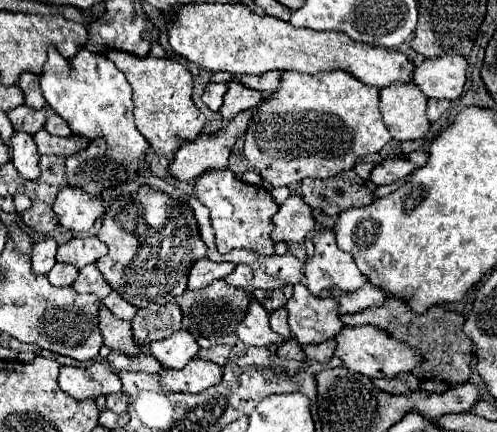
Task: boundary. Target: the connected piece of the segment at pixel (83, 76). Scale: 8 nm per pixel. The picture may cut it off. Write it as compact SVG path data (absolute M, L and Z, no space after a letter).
M51 46L49 60L41 72L41 90L45 102L69 122L73 134L91 138L87 152L65 162L71 186L81 186L89 194L101 194L145 170L141 166L145 166L149 144L133 122L129 82L105 54L93 54L83 48L73 58L61 58L59 50Z

